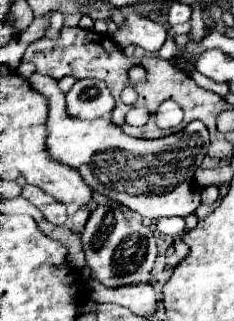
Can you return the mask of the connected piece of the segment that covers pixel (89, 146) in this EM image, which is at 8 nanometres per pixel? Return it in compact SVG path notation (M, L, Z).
M34 74L30 78L30 84L36 92L48 98L50 102L50 114L48 114L48 152L54 160L64 162L72 168L76 168L86 184L92 190L98 190L100 194L128 206L130 210L142 214L144 218L170 218L170 216L188 216L200 206L200 190L194 186L194 170L204 158L204 142L208 138L208 130L202 122L190 122L184 130L174 132L164 138L156 140L142 140L124 134L112 120L108 118L96 118L96 120L76 120L68 118L66 114L66 100L64 92L58 88L56 78Z

